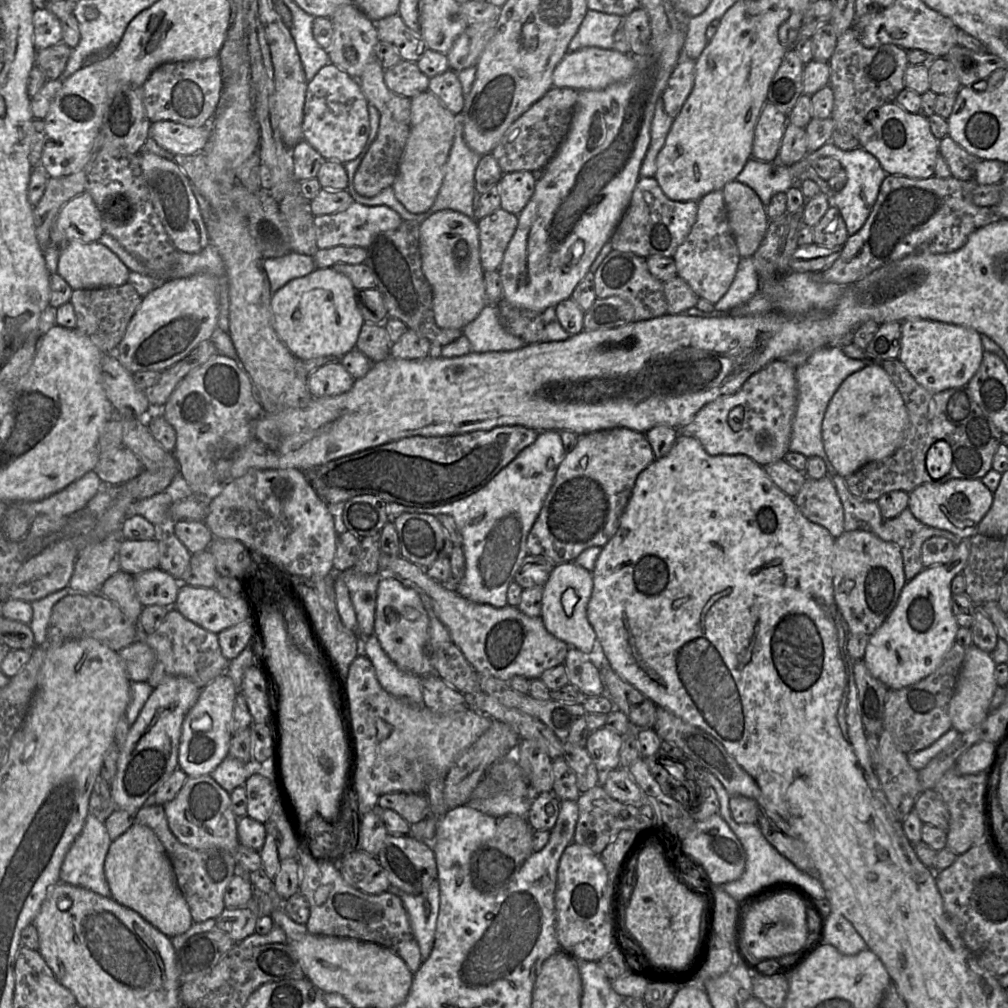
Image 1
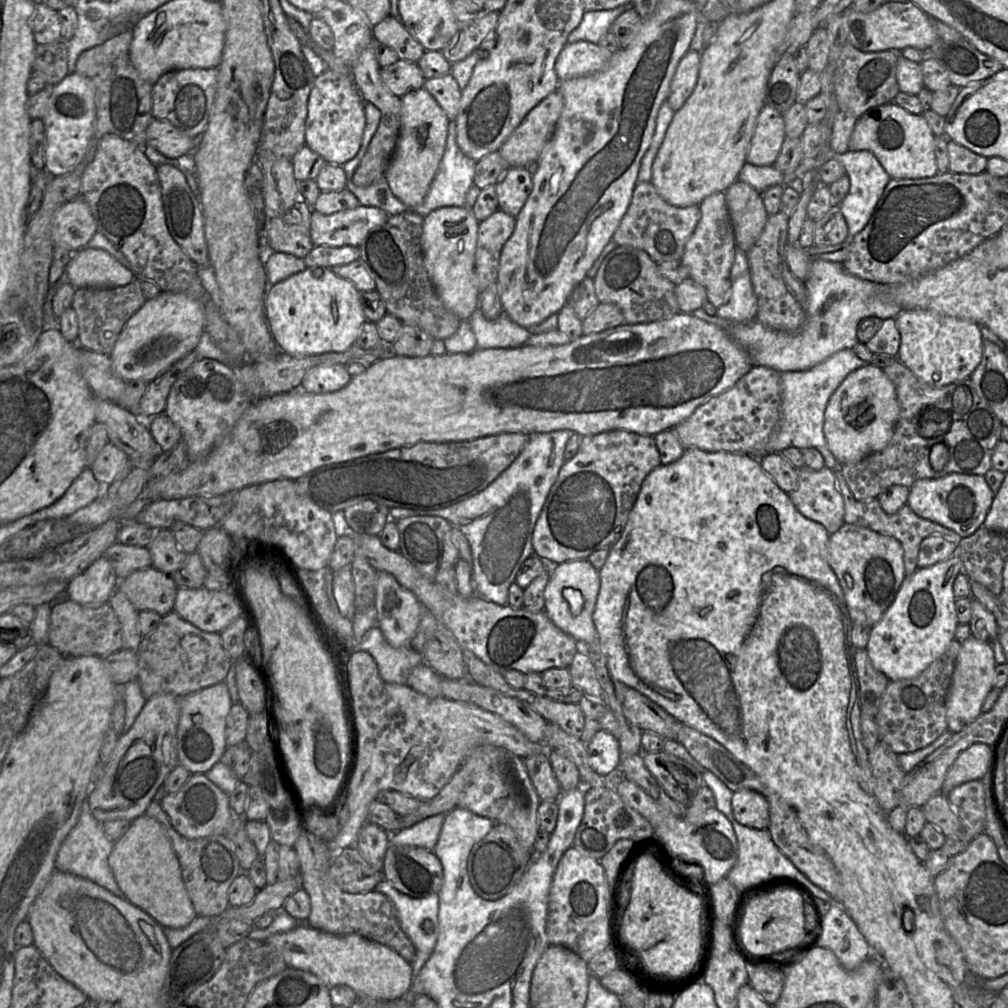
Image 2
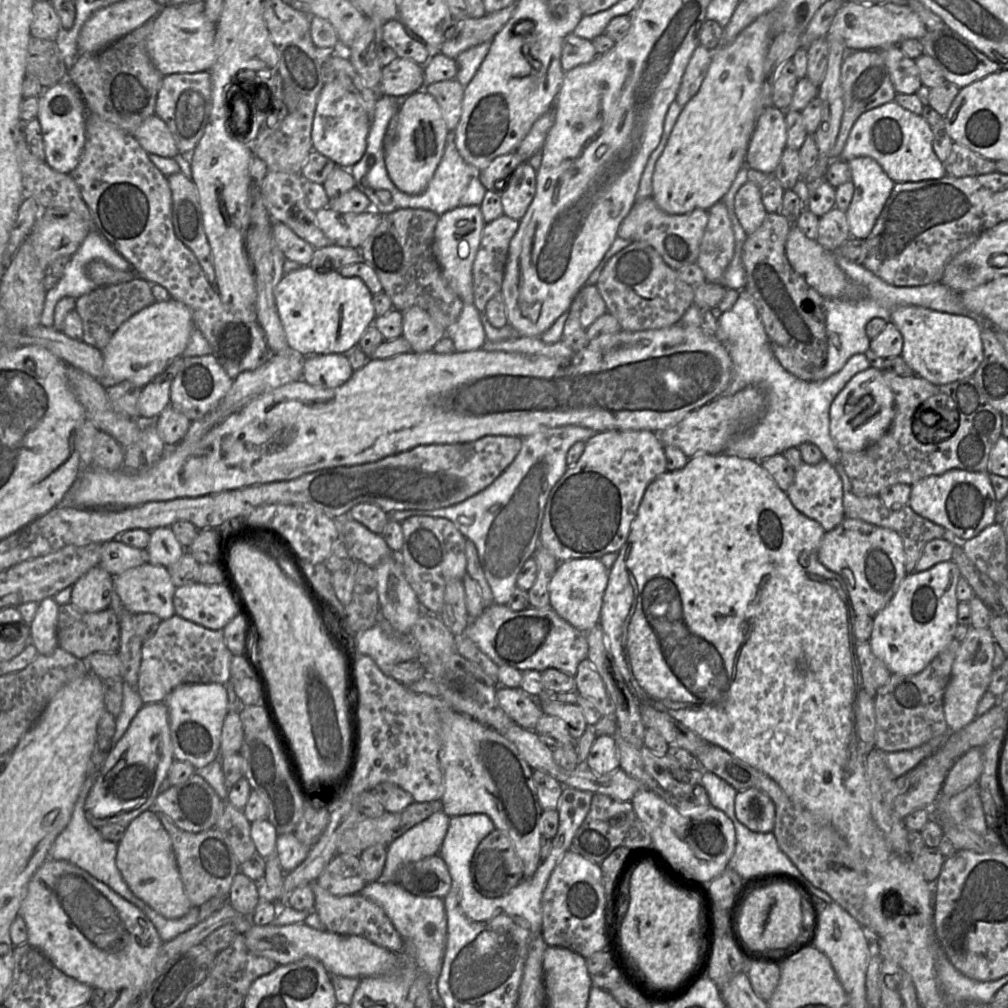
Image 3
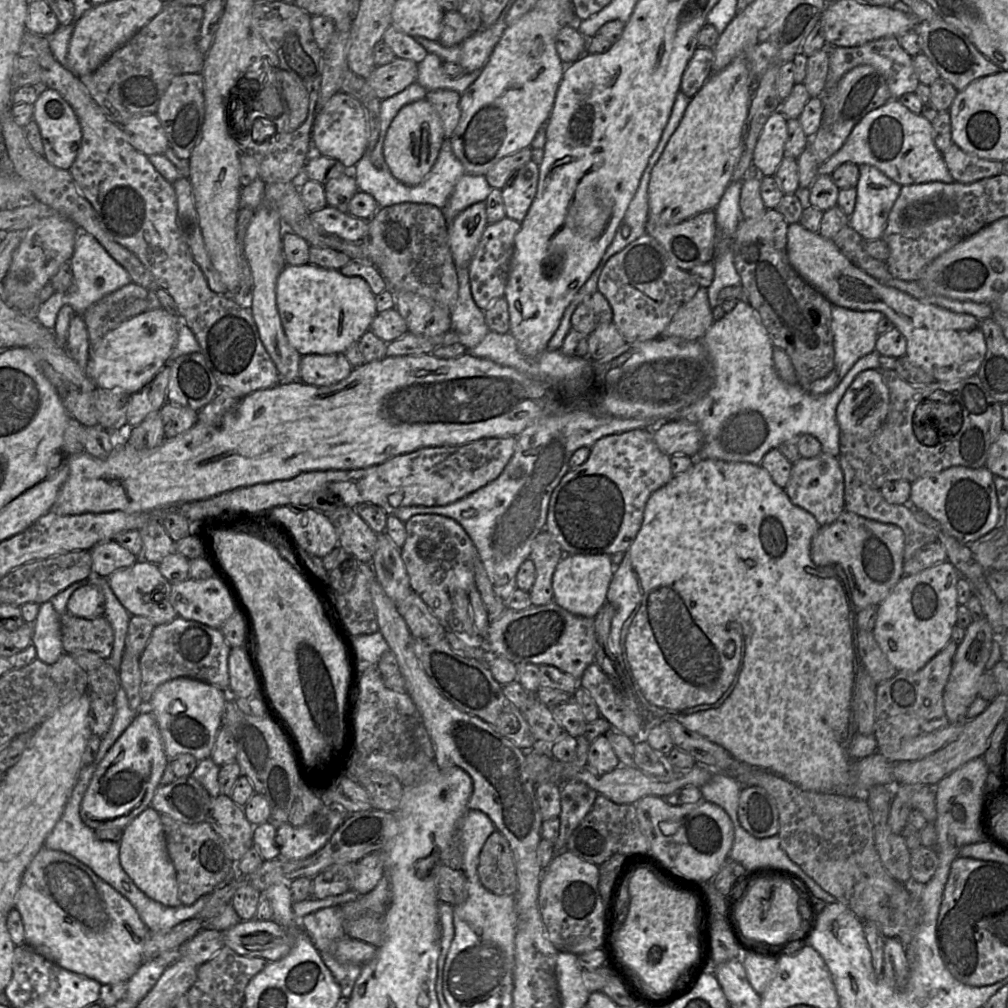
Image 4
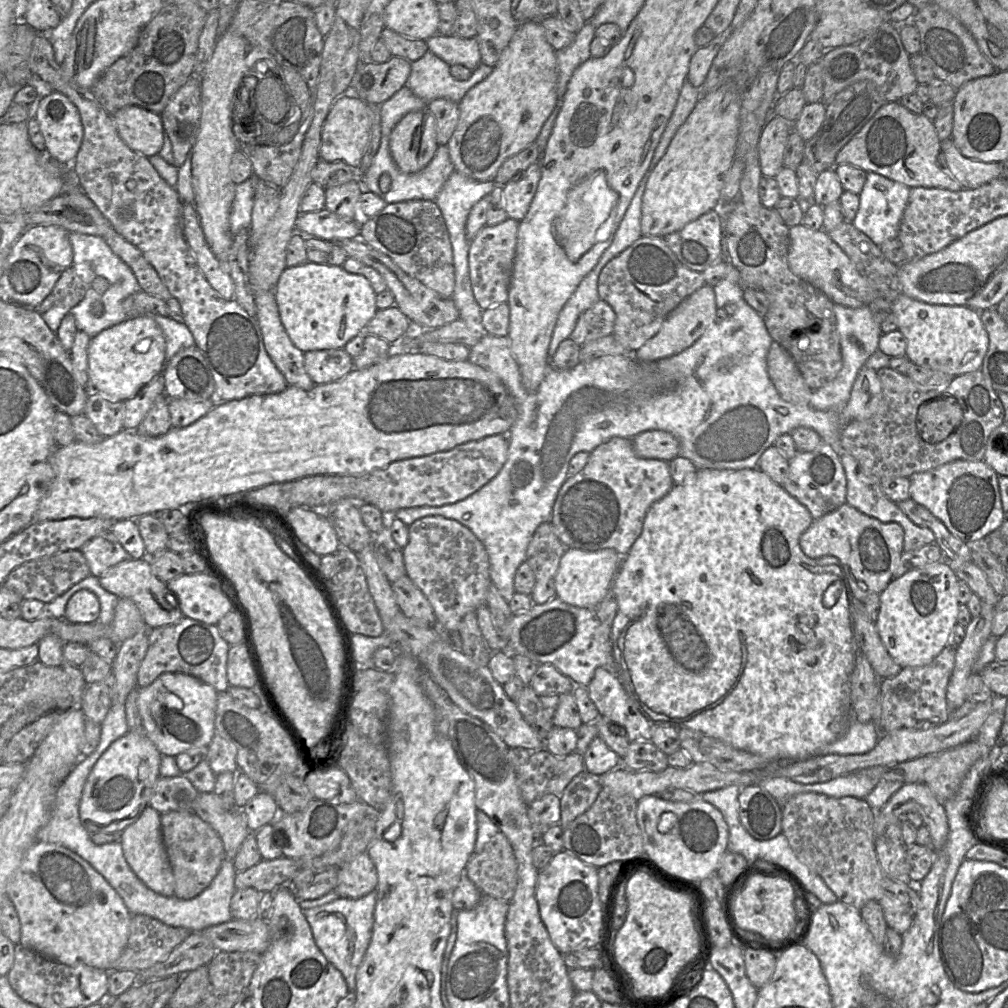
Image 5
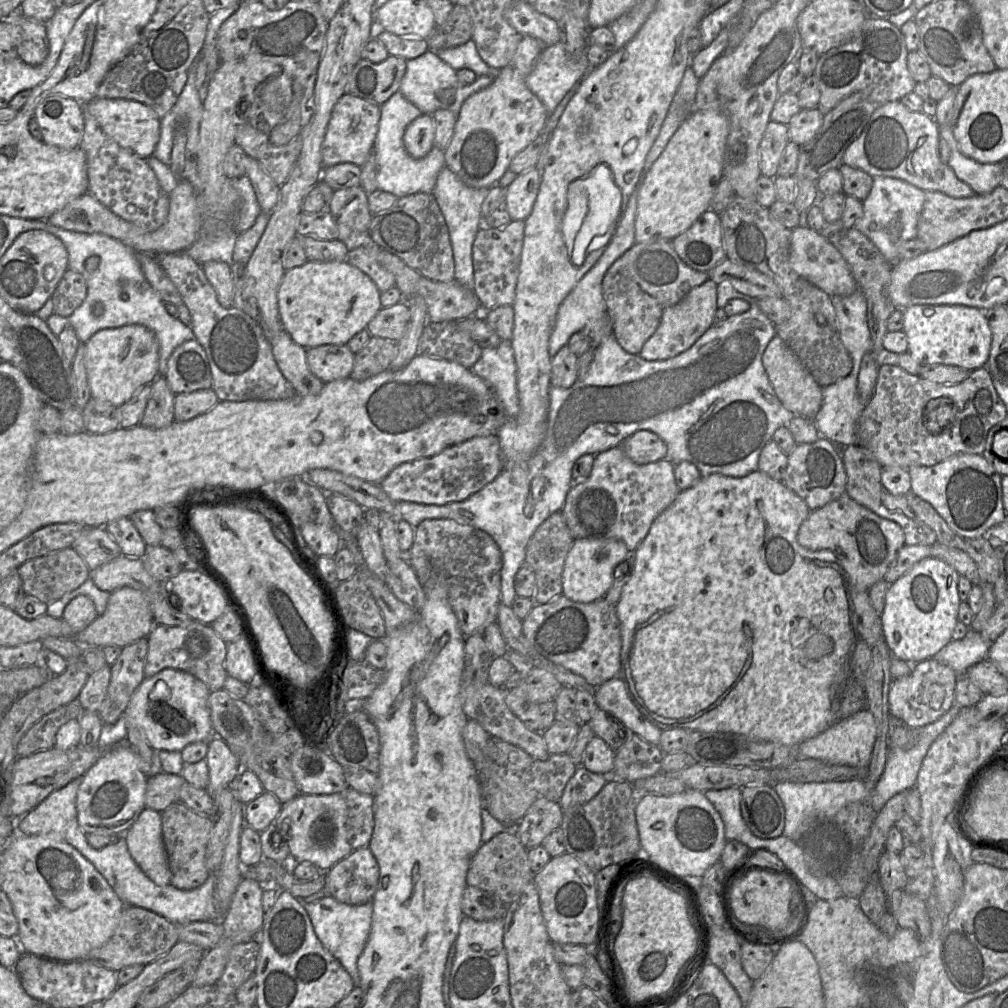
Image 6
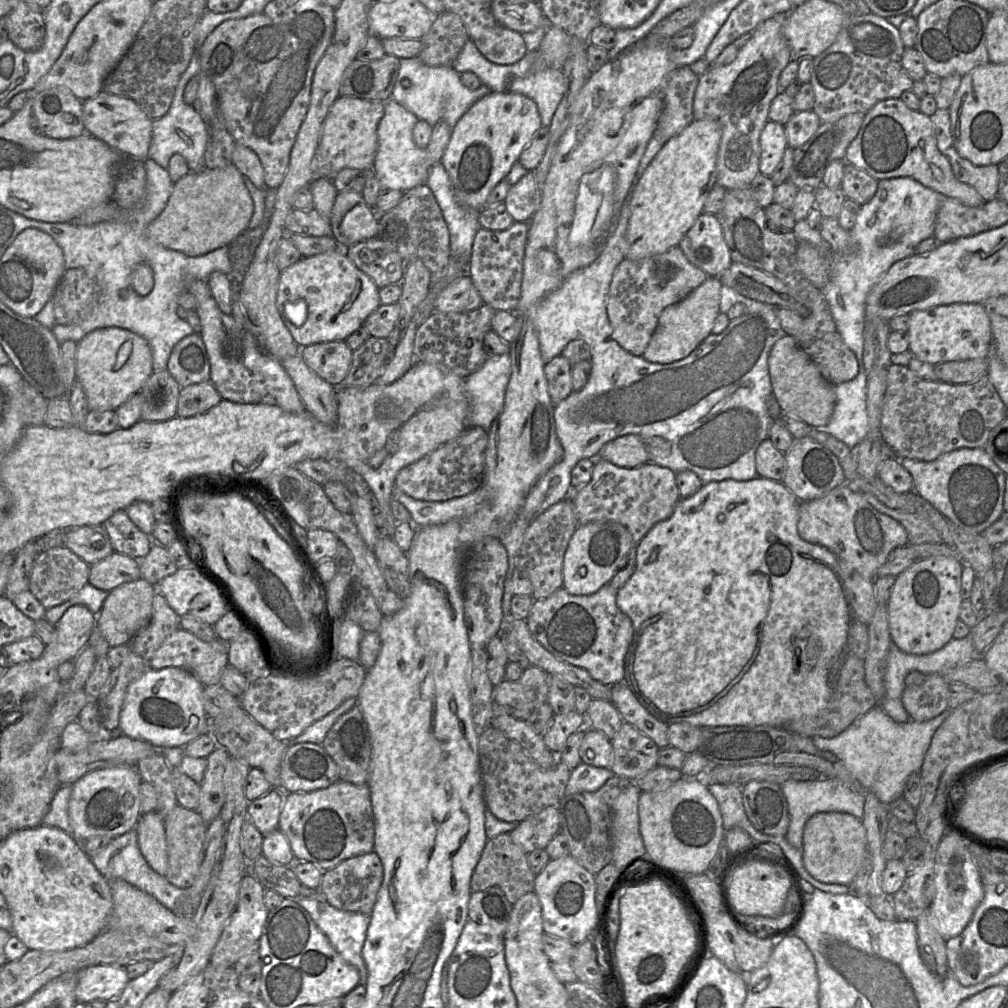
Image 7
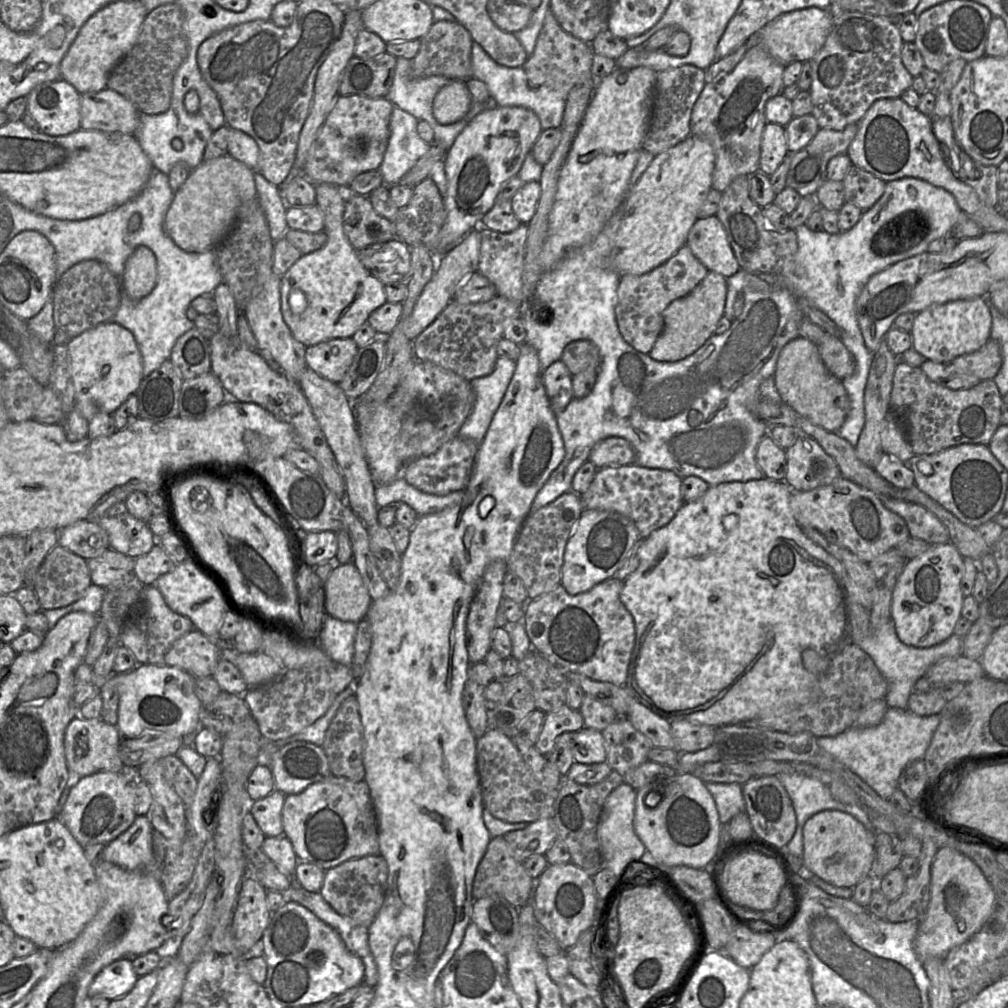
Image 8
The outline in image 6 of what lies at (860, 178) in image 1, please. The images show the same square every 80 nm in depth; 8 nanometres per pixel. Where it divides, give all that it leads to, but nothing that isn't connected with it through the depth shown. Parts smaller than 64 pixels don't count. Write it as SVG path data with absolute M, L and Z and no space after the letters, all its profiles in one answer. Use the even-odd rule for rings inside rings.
M873 177L873 184L863 202L863 215L854 227L866 235L891 263L898 261L898 248L902 242L916 238L917 224L925 201L925 191L903 180Z

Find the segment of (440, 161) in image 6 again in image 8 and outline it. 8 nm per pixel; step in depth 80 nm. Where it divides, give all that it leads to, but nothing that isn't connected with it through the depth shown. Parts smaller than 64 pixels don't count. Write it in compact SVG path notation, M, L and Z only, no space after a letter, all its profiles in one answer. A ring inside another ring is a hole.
M394 106L390 117L390 136L379 171L383 185L399 184L403 176L430 149L417 133L418 120Z

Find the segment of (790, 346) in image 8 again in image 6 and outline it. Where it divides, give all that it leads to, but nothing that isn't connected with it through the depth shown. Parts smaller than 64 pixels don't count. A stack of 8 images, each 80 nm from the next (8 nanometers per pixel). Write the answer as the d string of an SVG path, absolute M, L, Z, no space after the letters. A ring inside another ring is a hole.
M775 336L769 342L763 354L762 363L782 405L795 416L814 420L822 404L822 387L817 384L795 353L781 338Z

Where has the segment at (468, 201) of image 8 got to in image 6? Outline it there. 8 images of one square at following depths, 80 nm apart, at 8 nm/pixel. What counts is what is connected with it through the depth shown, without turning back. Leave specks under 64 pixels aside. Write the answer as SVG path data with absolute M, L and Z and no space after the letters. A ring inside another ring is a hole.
M524 35L513 59L499 69L492 84L472 94L461 106L453 136L444 153L446 166L467 186L490 189L497 185L508 170L513 158L543 131L549 114L540 99L528 88L525 81L542 50L543 44L538 39Z

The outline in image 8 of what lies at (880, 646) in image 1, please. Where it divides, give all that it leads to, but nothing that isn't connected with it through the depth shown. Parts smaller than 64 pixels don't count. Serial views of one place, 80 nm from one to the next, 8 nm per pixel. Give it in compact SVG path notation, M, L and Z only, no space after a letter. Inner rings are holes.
M950 542L932 544L923 554L906 562L892 590L891 601L891 618L903 644L929 648L954 634L964 600L961 590L963 575L963 557Z

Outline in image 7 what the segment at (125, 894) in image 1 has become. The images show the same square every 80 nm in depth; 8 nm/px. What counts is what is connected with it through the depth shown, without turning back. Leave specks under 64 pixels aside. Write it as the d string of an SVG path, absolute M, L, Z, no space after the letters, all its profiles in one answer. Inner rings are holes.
M156 811L142 814L135 831L145 860L155 872L165 876L168 869L168 852L163 818Z

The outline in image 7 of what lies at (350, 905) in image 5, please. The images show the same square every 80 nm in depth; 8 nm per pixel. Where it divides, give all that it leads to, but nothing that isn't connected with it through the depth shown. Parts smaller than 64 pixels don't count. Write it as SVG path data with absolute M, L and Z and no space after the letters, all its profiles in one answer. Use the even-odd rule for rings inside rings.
M302 887L300 896L294 898L312 917L317 927L326 935L340 956L353 965L359 972L359 985L366 985L368 972L362 957L362 949L370 922L370 915L347 912L331 906L317 889Z

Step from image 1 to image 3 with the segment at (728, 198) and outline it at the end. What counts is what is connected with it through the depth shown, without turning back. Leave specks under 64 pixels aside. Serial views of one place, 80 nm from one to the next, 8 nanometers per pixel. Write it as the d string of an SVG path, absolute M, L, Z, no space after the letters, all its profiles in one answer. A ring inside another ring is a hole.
M750 181L738 190L734 206L738 220L747 235L754 233L768 214L762 201L761 187Z

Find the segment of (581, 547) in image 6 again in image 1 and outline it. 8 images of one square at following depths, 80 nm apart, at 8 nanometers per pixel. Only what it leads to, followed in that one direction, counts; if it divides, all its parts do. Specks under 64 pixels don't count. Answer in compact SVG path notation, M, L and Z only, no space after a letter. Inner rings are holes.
M575 562L555 566L543 587L540 618L546 630L569 647L575 647L587 655L597 650L597 635L587 618L587 605L593 591L592 573Z

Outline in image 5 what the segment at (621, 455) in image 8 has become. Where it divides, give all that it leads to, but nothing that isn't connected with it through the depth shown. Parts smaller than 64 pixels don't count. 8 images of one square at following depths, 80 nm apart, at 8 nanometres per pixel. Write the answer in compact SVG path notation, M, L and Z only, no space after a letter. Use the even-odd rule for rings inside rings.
M648 430L632 438L635 453L646 459L671 461L680 453L679 441L670 433L662 430Z

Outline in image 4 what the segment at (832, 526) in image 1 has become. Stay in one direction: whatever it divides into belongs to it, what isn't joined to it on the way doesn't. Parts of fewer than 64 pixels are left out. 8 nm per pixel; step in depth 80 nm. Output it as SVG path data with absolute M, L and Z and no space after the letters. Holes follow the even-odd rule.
M821 452L814 458L800 457L792 464L790 478L783 488L791 502L810 513L822 526L833 523L844 509L844 478L837 457Z

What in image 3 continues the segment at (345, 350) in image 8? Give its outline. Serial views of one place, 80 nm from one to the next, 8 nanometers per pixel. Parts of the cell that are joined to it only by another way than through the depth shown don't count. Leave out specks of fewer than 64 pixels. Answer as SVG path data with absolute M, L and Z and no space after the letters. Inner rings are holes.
M343 353L311 355L304 362L302 380L318 388L335 388L349 380L353 372Z

